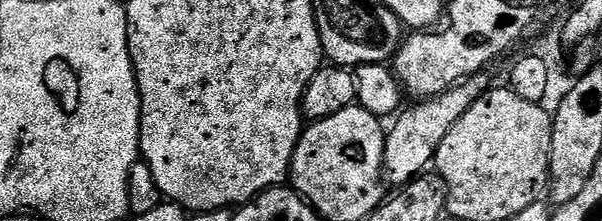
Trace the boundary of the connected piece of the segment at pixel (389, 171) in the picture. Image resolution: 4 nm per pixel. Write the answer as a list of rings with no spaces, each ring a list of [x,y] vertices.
[[[483,72],[476,73],[473,77],[467,77],[453,89],[447,89],[445,93],[440,93],[437,97],[421,100],[419,103],[413,104],[416,105],[413,109],[405,108],[391,122],[391,124],[393,123],[392,129],[390,125],[384,138],[383,176],[389,186],[403,187],[415,181],[427,170],[424,169],[427,165],[429,168],[435,162],[438,147],[450,131],[450,127],[454,127],[454,123],[458,123],[458,119],[462,119],[462,115],[466,115],[466,111],[470,111],[472,104],[481,95],[488,92],[490,88],[488,76],[487,72]]]

